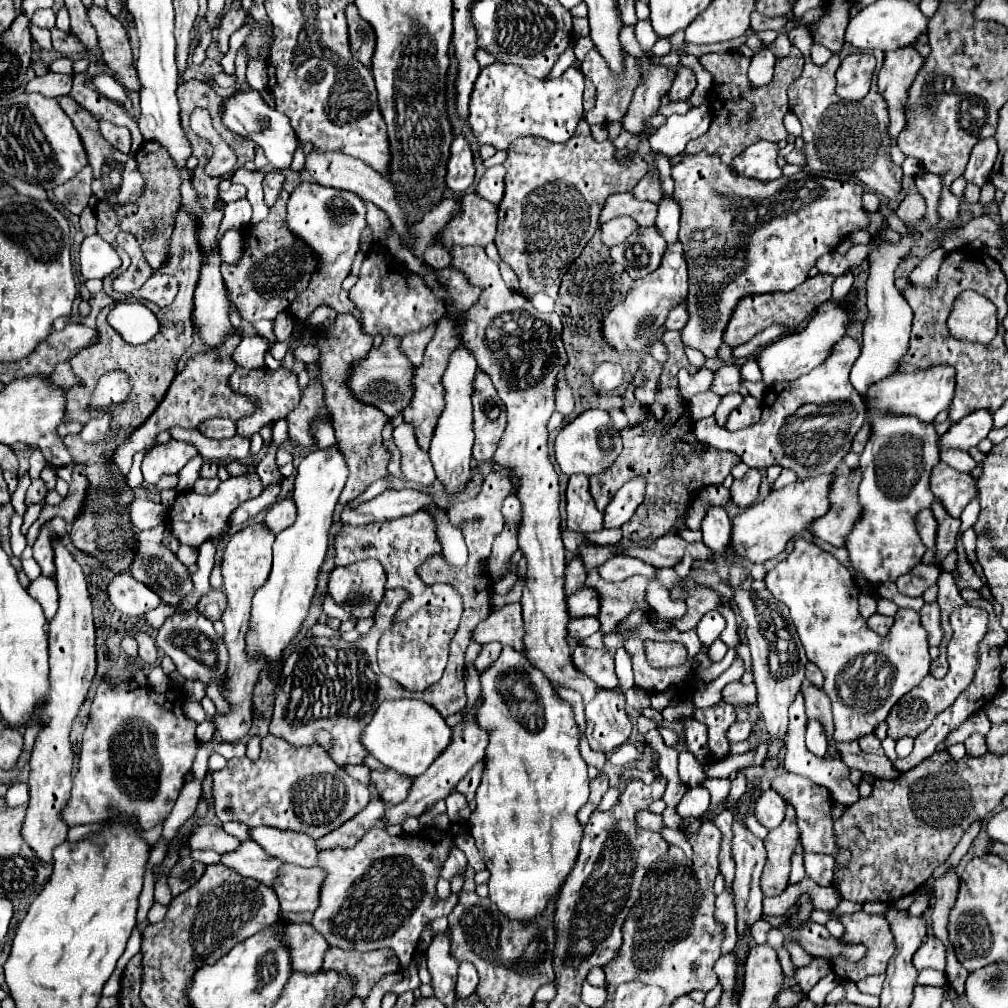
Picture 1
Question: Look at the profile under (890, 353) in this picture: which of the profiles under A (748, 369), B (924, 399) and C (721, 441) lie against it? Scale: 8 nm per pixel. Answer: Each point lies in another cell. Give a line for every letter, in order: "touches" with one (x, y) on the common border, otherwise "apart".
A: apart
B: touches (878, 382)
C: touches (850, 380)

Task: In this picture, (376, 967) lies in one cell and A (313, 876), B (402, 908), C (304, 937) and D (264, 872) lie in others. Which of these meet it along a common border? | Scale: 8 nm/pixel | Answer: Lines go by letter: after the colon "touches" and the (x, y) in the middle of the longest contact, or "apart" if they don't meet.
A: apart
B: touches (369, 950)
C: touches (323, 957)
D: apart

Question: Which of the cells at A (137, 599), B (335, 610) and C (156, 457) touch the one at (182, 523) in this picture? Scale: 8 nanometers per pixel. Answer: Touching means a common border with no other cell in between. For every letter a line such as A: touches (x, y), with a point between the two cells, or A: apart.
A: apart
B: apart
C: apart

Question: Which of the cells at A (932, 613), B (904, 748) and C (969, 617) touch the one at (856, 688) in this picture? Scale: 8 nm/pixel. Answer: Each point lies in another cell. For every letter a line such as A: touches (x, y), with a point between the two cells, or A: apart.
A: touches (923, 628)
B: apart
C: touches (904, 694)

